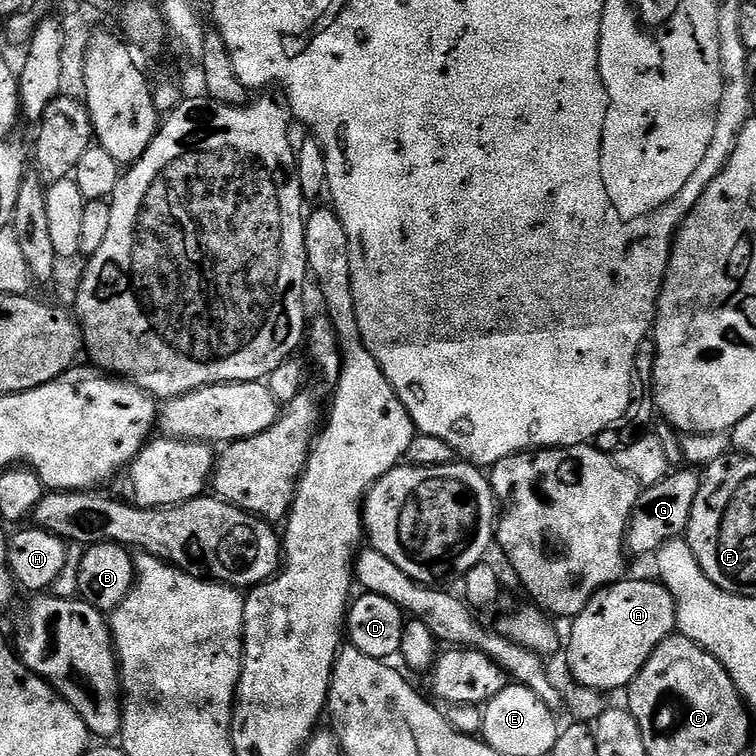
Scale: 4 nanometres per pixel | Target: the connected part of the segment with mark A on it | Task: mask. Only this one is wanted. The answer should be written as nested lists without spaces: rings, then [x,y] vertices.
[[[625,578],[601,588],[593,594],[583,610],[571,621],[572,629],[566,632],[566,652],[568,648],[568,668],[572,671],[571,679],[582,686],[590,686],[605,694],[613,694],[627,689],[632,679],[646,666],[650,654],[667,636],[677,631],[676,607],[670,590],[659,579],[631,580]]]

